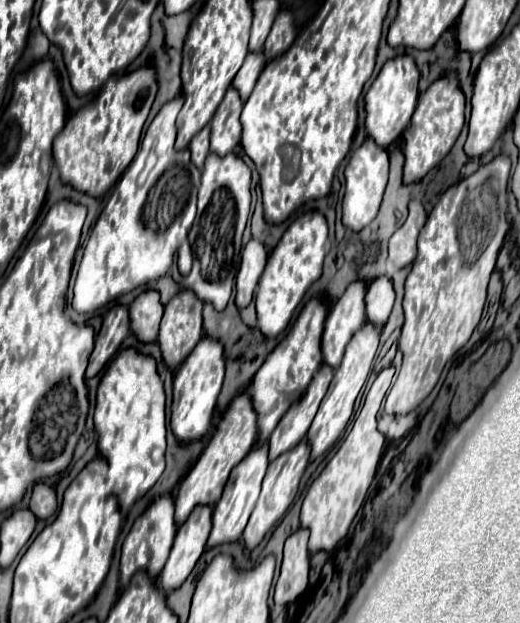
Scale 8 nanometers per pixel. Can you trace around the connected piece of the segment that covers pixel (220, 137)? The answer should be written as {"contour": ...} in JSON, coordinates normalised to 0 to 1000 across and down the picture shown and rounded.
{"contour":[[[440,138],[413,186],[402,196],[402,202],[406,202],[406,244],[433,250],[433,247],[452,244],[460,238],[463,173],[467,173],[467,164],[460,157],[460,148],[448,138]]]}

